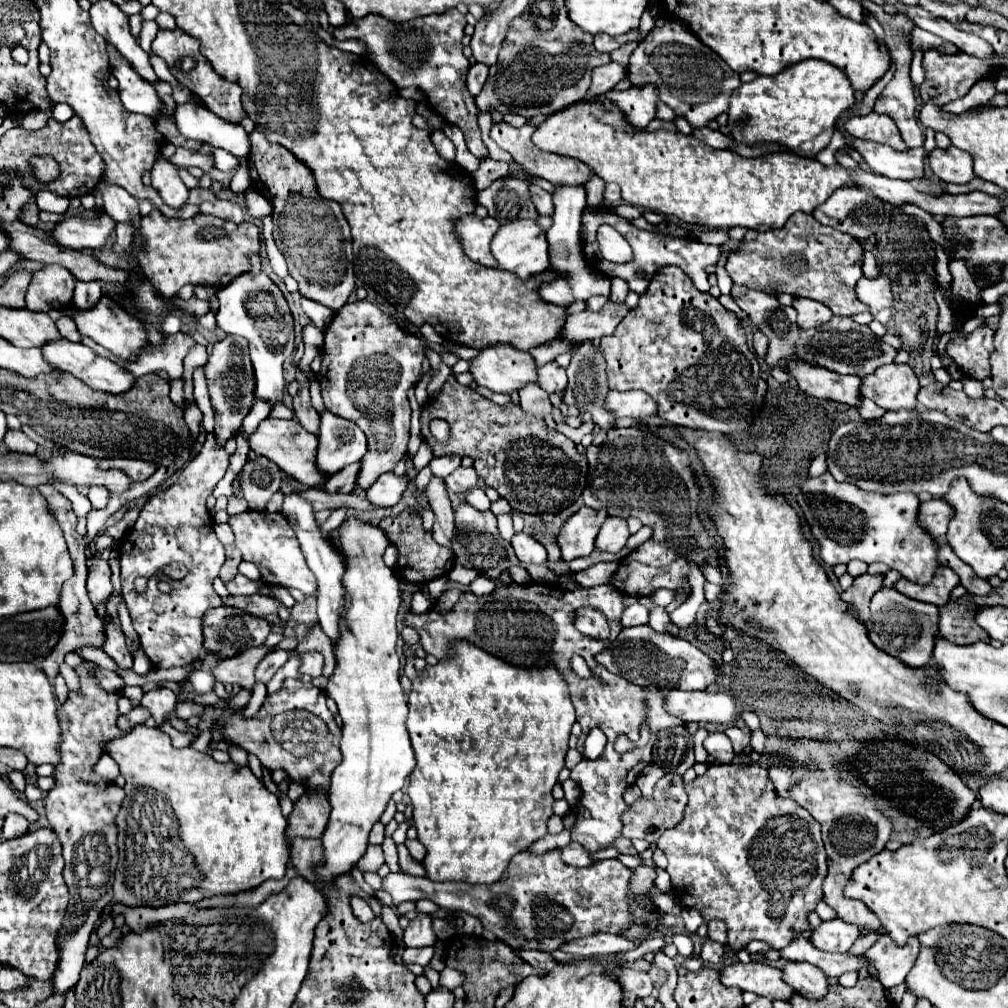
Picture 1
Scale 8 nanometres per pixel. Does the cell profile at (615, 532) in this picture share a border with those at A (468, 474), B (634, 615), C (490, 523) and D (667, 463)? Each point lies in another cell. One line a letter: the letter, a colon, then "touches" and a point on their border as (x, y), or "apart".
A: apart
B: apart
C: apart
D: touches (618, 515)

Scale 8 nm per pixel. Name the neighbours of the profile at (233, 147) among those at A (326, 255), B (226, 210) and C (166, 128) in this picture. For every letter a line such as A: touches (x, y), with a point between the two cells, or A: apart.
A: touches (250, 146)
B: apart
C: touches (180, 131)

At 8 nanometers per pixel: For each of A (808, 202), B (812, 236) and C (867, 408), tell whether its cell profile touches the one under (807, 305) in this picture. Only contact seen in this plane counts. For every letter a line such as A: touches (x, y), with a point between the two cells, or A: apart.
A: apart
B: touches (818, 301)
C: apart

